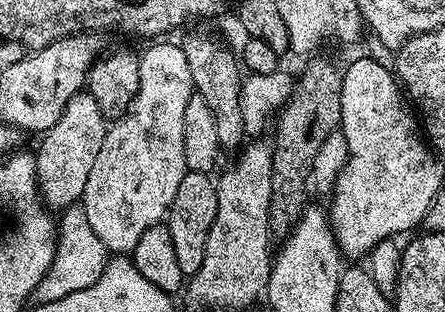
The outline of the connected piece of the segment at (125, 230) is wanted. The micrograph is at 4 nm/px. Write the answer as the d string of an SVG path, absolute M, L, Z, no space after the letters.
M168 41L149 42L145 46L149 47L145 51L141 50L139 52L138 93L134 97L132 104L128 106L128 111L124 114L123 119L113 122L109 126L106 137L102 141L102 149L98 149L98 157L95 159L93 167L90 168L90 178L86 181L86 189L84 190L84 198L82 200L86 219L90 221L90 229L94 229L94 233L98 233L98 241L102 241L102 245L112 253L131 253L138 245L138 241L141 240L142 233L146 233L146 229L150 229L167 216L170 205L174 201L174 193L178 193L178 185L182 185L182 177L184 172L188 170L186 153L182 149L182 117L186 113L186 104L190 102L190 97L194 94L192 78L190 77L190 65L186 62L186 53L179 42L164 42Z

